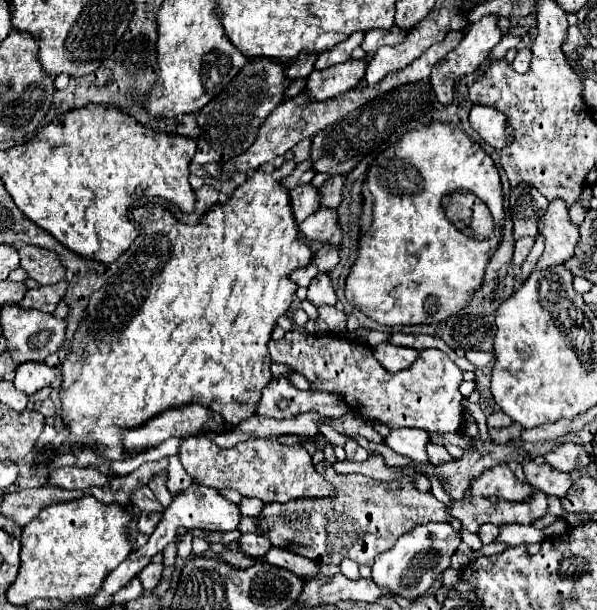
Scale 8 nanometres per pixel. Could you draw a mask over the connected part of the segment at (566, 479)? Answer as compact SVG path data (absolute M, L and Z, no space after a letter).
M526 461L524 465L524 473L526 473L526 481L546 493L546 495L556 495L562 499L562 495L566 495L566 491L572 487L572 479L570 479L570 473L562 473L562 471L556 471L554 467L550 465L536 465L532 461Z

